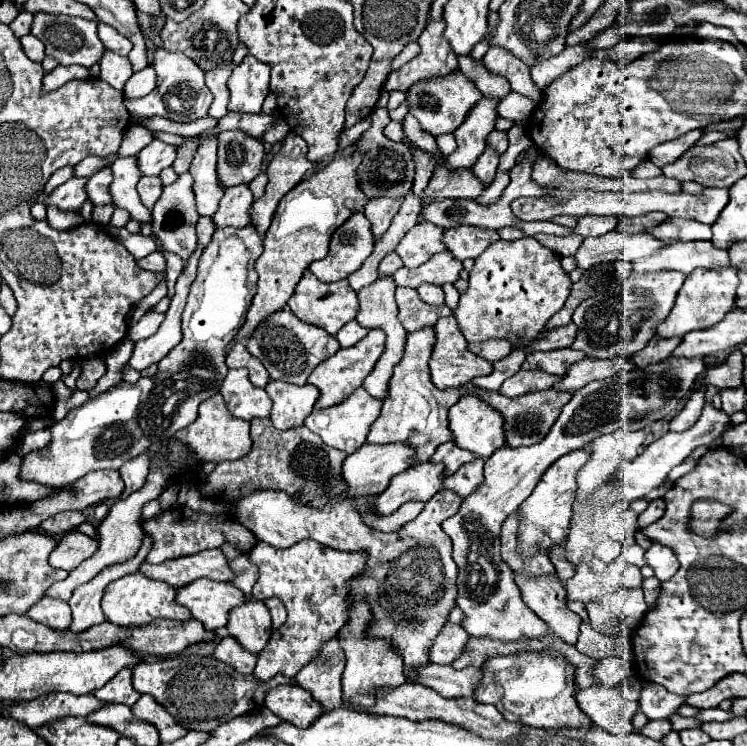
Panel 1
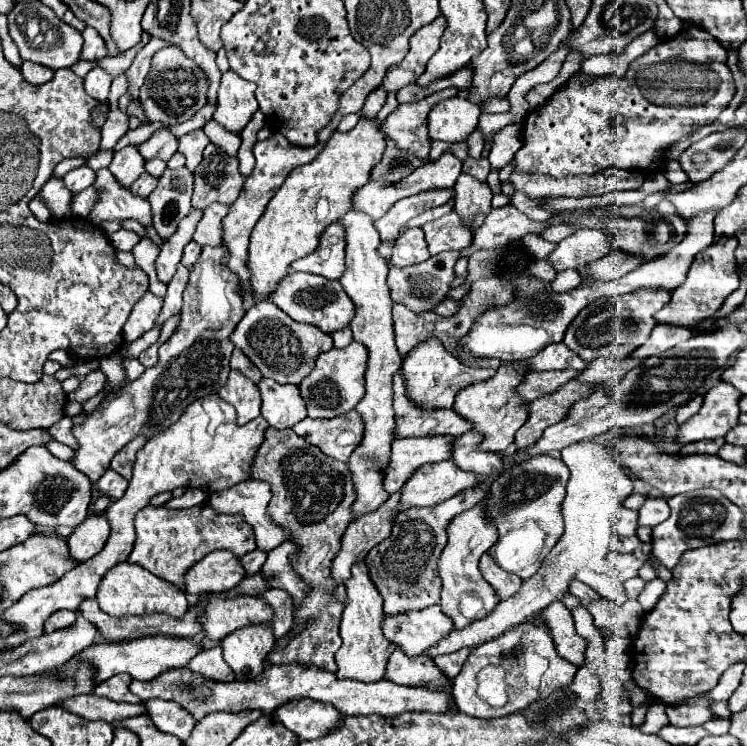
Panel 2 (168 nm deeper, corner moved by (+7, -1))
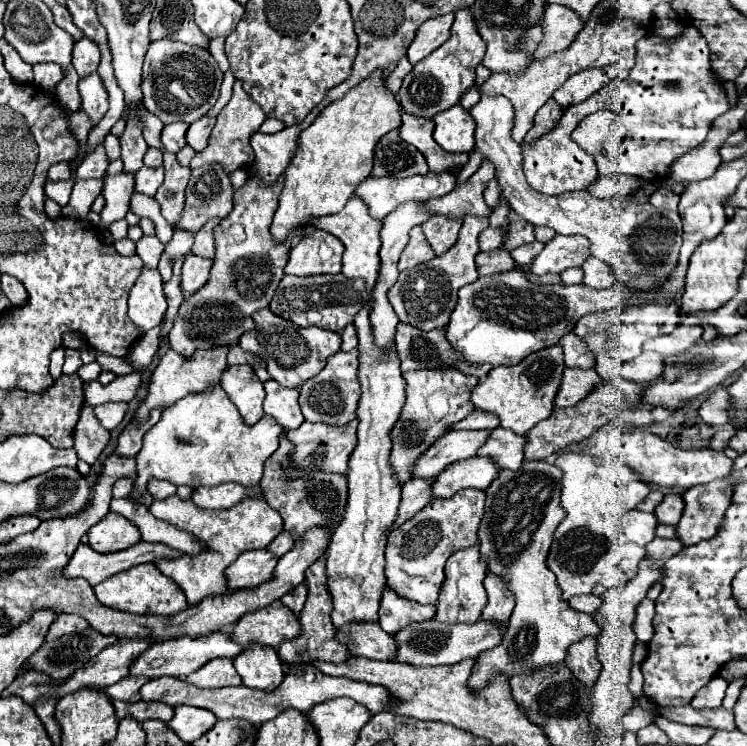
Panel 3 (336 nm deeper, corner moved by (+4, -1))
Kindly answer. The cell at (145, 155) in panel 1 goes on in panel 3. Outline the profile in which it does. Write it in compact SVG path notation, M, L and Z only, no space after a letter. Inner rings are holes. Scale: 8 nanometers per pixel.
M172 123L172 125L166 125L162 129L162 135L160 135L160 141L162 141L162 147L164 151L168 153L178 153L186 141L184 141L184 133L186 133L188 125L184 123Z

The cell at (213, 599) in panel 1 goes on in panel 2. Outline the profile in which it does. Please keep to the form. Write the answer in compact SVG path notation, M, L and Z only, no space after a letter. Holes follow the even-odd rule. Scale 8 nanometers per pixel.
M233 597L213 599L205 603L203 617L199 619L205 635L213 641L221 641L235 629L247 625L271 625L273 609L265 605L263 597Z

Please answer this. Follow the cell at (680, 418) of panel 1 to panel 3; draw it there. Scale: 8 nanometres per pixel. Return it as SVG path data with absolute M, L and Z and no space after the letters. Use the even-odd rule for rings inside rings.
M718 387L718 389L700 405L698 415L700 415L700 419L702 419L706 425L720 427L720 425L728 423L726 409L728 409L728 393L726 393L724 387Z

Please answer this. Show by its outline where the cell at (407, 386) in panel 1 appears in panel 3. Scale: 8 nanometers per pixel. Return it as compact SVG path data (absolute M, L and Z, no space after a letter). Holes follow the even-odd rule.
M478 409L472 413L472 415L468 415L468 417L464 417L462 421L458 421L458 423L454 423L454 429L496 429L498 425L496 425L496 417L488 417L488 413L480 413Z

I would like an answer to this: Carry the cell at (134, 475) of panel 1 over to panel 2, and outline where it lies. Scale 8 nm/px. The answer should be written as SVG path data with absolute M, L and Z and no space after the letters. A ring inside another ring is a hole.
M133 437L133 441L129 441L129 445L125 445L125 449L121 449L121 453L117 453L111 461L111 469L117 471L119 475L123 475L125 479L131 477L131 469L133 469L133 461L135 455L139 451L139 447L145 445L145 437Z

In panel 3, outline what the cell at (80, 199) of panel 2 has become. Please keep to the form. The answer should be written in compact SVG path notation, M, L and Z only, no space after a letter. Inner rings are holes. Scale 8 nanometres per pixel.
M130 173L104 177L102 197L106 199L106 205L100 213L100 227L104 233L114 221L124 219L124 215L128 213L128 193L132 193L132 189L134 189L134 175Z

